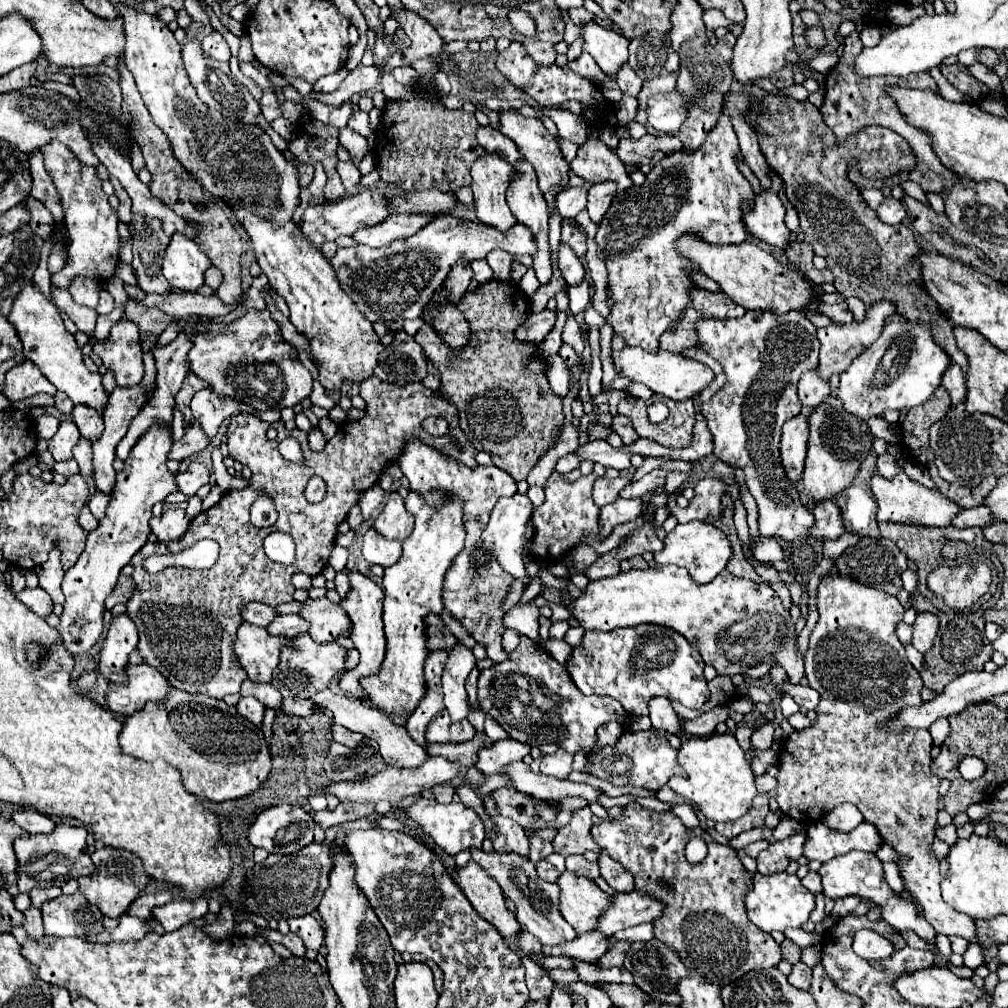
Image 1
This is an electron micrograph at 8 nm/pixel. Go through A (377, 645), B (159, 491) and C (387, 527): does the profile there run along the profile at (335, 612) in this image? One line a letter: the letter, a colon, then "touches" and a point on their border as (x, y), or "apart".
A: touches (347, 618)
B: apart
C: apart

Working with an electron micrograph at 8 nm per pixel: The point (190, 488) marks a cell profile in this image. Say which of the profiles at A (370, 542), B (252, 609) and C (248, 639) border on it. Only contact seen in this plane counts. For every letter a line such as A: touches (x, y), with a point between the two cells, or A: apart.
A: apart
B: apart
C: apart

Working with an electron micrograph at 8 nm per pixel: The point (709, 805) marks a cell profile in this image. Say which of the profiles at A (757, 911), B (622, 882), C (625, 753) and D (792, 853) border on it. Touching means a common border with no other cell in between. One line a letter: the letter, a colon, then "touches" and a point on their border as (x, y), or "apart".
A: apart
B: apart
C: touches (679, 764)
D: apart

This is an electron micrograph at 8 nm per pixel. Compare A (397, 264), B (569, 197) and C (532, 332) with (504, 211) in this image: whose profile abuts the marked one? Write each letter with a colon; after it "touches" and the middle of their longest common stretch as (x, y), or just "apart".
A: touches (498, 229)
B: apart
C: apart

